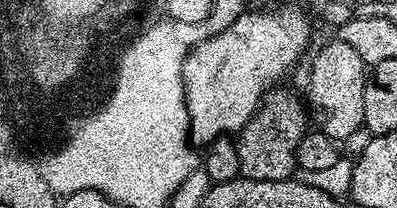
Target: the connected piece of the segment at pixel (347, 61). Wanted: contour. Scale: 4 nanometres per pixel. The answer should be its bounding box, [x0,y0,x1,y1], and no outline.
[306,38,368,142]

